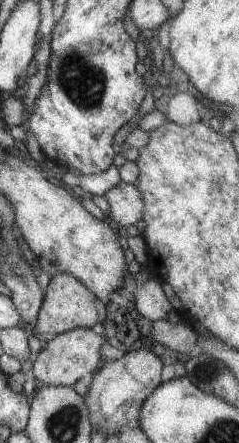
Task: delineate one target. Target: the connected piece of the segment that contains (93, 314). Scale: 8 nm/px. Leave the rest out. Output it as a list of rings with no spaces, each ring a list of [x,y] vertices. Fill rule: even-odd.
[[[57,273],[51,276],[46,287],[43,304],[37,315],[36,334],[50,333],[57,336],[74,328],[92,328],[96,323],[104,323],[107,318],[107,304],[98,299],[79,279],[73,275]]]

